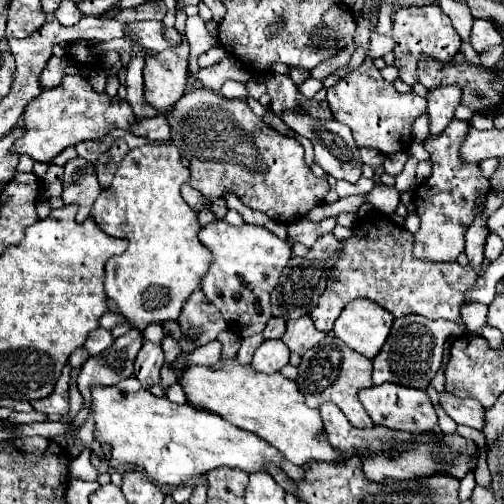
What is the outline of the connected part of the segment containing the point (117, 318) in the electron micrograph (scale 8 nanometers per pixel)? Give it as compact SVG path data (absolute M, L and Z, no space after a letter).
M106 312L106 314L102 316L102 320L100 320L100 326L106 328L106 330L114 330L114 328L120 326L120 324L126 324L126 318L120 316L120 314L114 314L114 312Z

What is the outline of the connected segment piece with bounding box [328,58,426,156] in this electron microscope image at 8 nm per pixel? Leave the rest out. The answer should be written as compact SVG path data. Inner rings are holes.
M366 58L358 70L346 74L328 88L328 106L338 122L350 126L360 148L370 146L390 156L400 150L408 150L412 142L412 124L426 112L426 98L414 92L400 94L392 82L386 82L380 76L380 70L374 66L374 58Z

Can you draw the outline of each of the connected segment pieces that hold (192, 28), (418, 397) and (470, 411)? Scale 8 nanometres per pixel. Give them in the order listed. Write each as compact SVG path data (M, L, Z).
M196 14L196 16L188 16L186 20L186 38L188 38L188 44L190 44L190 76L196 78L200 66L198 66L198 56L202 52L206 52L208 48L212 48L212 44L218 40L214 36L208 34L206 26L204 26L204 20Z
M380 384L380 386L360 390L358 398L360 398L364 410L368 412L368 416L374 420L374 424L382 424L382 426L388 426L394 430L408 430L414 434L434 430L434 426L438 424L434 406L424 390L404 388L398 384Z
M448 392L438 394L438 404L444 408L444 412L458 424L482 430L484 424L484 408L478 400L472 398L458 398Z

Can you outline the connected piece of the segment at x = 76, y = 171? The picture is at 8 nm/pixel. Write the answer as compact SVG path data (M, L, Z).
M74 158L64 166L62 200L64 200L64 204L76 202L80 206L78 216L76 216L78 222L88 218L92 204L96 202L100 192L102 192L102 188L98 184L96 170L94 170L92 162L88 162L84 158Z

